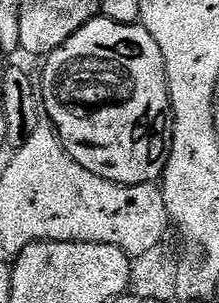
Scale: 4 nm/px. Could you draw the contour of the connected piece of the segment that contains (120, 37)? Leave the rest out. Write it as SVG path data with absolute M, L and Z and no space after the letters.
M103 17L91 19L62 46L44 59L45 71L39 78L39 98L44 113L53 121L61 142L87 172L124 186L156 183L165 172L169 159L171 111L163 52L151 40L144 26L115 24Z

